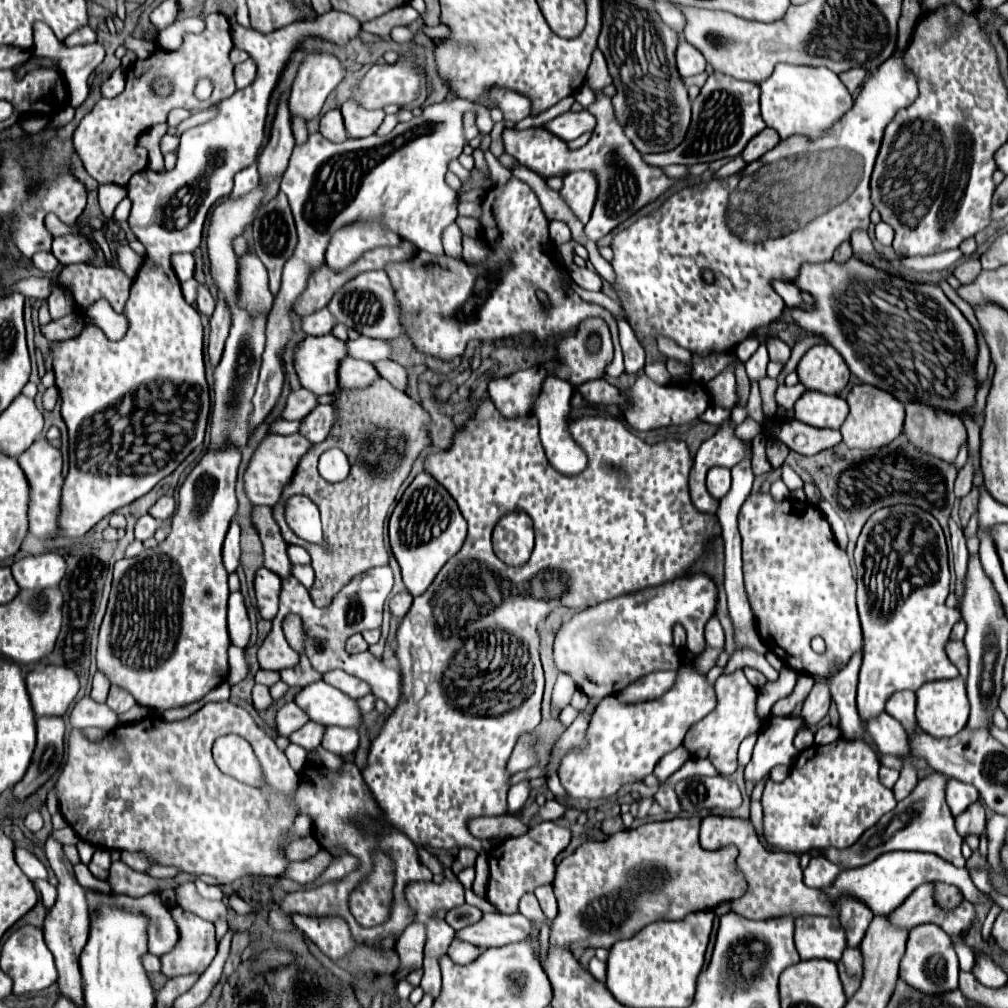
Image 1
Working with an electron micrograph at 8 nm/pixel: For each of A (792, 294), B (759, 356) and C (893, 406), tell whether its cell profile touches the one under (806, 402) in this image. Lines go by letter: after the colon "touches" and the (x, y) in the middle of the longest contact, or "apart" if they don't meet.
A: apart
B: apart
C: touches (847, 414)

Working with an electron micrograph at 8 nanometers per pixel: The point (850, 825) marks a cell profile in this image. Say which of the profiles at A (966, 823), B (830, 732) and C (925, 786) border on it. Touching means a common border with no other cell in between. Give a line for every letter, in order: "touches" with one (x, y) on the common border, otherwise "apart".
A: apart
B: touches (827, 743)
C: touches (863, 832)

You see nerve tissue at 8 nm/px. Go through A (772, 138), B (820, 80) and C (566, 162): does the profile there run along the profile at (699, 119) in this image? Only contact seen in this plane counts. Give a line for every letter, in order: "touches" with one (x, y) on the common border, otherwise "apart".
A: touches (751, 138)
B: touches (760, 106)
C: touches (650, 163)

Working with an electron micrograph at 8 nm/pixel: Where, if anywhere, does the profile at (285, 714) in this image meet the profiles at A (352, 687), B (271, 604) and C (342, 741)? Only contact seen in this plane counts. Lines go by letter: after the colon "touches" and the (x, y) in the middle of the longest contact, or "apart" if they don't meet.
A: apart
B: apart
C: apart

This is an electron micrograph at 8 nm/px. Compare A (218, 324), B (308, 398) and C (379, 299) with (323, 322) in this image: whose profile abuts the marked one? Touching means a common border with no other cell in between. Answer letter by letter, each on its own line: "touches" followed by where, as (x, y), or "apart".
A: apart
B: apart
C: touches (332, 314)

